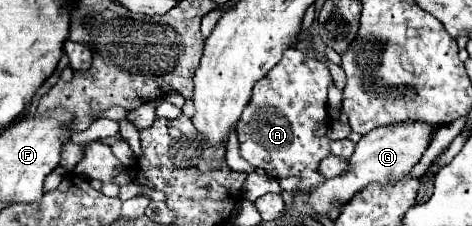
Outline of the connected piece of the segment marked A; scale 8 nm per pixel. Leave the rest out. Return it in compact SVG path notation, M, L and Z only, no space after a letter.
M289 47L283 59L253 87L253 97L245 107L237 137L241 157L253 163L273 179L297 175L301 183L297 189L307 191L315 183L321 183L317 167L321 159L329 155L327 137L327 89L333 85L329 69L315 59L309 59L303 51Z

